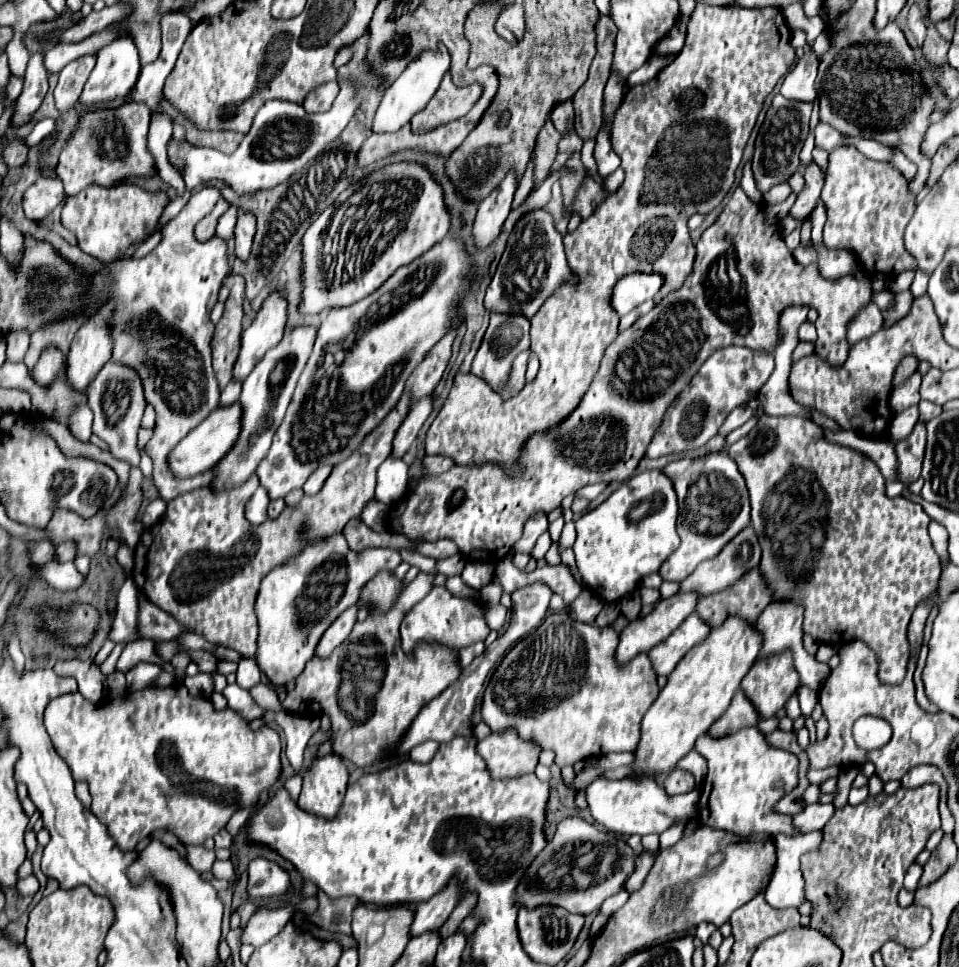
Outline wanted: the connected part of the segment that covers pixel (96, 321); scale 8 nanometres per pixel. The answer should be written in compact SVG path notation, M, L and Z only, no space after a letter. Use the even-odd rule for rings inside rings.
M108 301L100 307L76 333L70 353L68 353L68 369L66 377L74 391L84 391L86 383L90 383L100 367L112 357L114 339L110 335L110 321L116 305Z

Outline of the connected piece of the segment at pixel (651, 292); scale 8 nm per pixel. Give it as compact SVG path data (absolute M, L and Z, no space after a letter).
M630 273L626 277L622 277L616 287L614 287L614 295L612 295L612 307L614 311L622 317L626 313L630 313L634 307L638 307L640 303L654 299L658 289L662 287L664 279L658 273Z

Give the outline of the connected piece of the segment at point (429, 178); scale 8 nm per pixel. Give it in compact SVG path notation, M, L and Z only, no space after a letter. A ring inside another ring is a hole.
M392 163L372 171L368 177L350 185L338 199L308 227L302 237L304 247L304 295L300 311L316 315L328 307L358 303L374 293L398 267L412 263L434 247L450 229L450 211L444 203L444 191L432 171L420 163Z

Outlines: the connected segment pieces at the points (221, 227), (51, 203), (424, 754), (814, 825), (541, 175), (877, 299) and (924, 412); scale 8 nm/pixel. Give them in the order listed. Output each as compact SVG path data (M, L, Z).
M238 207L229 208L218 219L218 225L216 227L216 235L218 237L224 237L228 241L228 249L230 249L230 263L234 261L234 225L236 225L236 219L238 219Z
M58 177L54 179L38 179L30 185L22 197L24 215L32 221L42 221L56 205L64 201L64 187Z
M428 740L420 743L418 747L414 747L414 749L408 753L408 757L410 757L410 761L414 761L414 763L426 764L432 760L438 747L439 744L437 742Z
M814 803L814 805L806 807L802 813L792 815L792 821L796 823L796 831L804 835L804 833L822 829L830 821L832 815L834 815L834 805L832 803L828 803L828 805Z
M548 119L538 135L538 141L536 141L536 167L534 167L536 183L542 183L548 177L548 169L554 163L561 136L562 134L552 127L552 121Z
M883 290L877 293L873 292L871 300L879 307L879 309L887 309L893 304L894 294L888 290Z
M920 401L920 419L922 421L930 421L934 417L938 417L942 413L940 405L934 405L930 401Z

